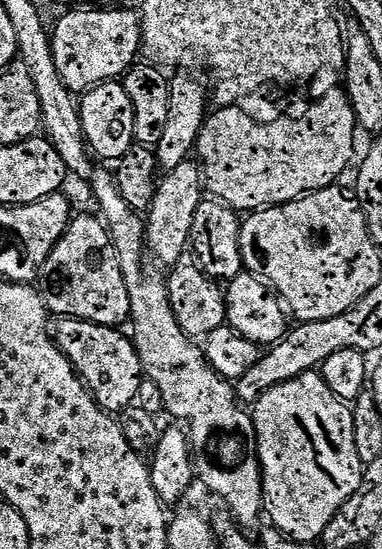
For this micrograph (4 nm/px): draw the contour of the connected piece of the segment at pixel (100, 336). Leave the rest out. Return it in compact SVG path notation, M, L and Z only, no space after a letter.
M60 317L56 323L58 323L57 326L54 325L53 328L56 344L67 355L67 359L78 372L80 380L87 385L91 395L102 408L112 414L118 414L123 408L134 405L140 399L139 391L142 390L143 384L145 385L143 358L137 354L135 341L128 333L126 336L118 327L110 328L104 324L94 324L88 320L71 317Z

